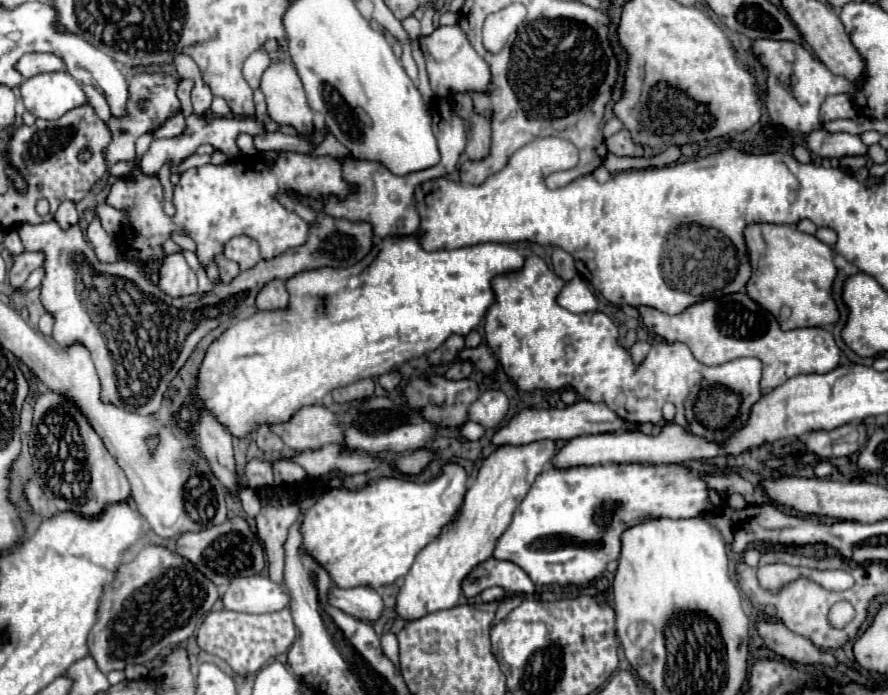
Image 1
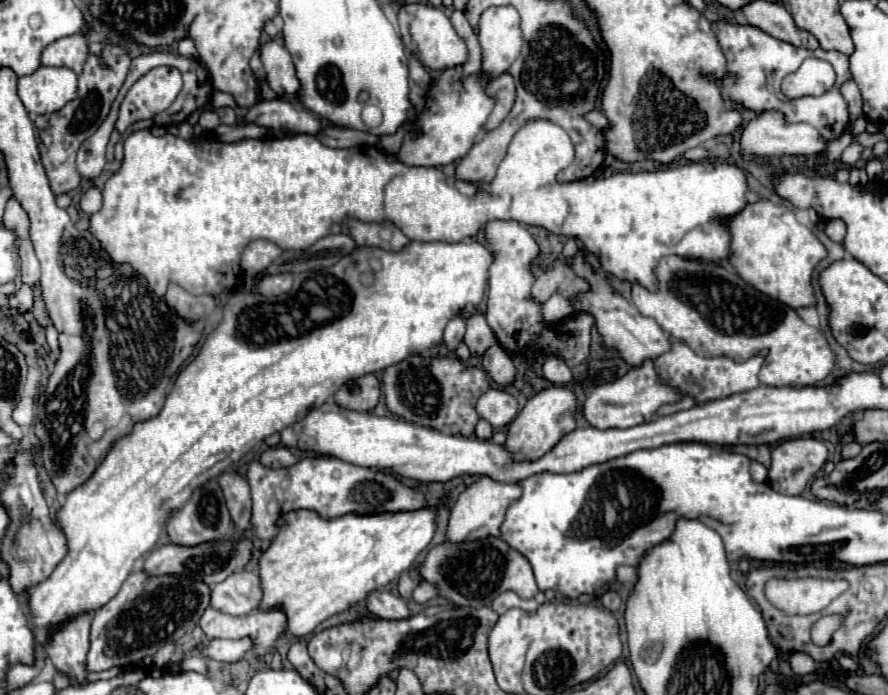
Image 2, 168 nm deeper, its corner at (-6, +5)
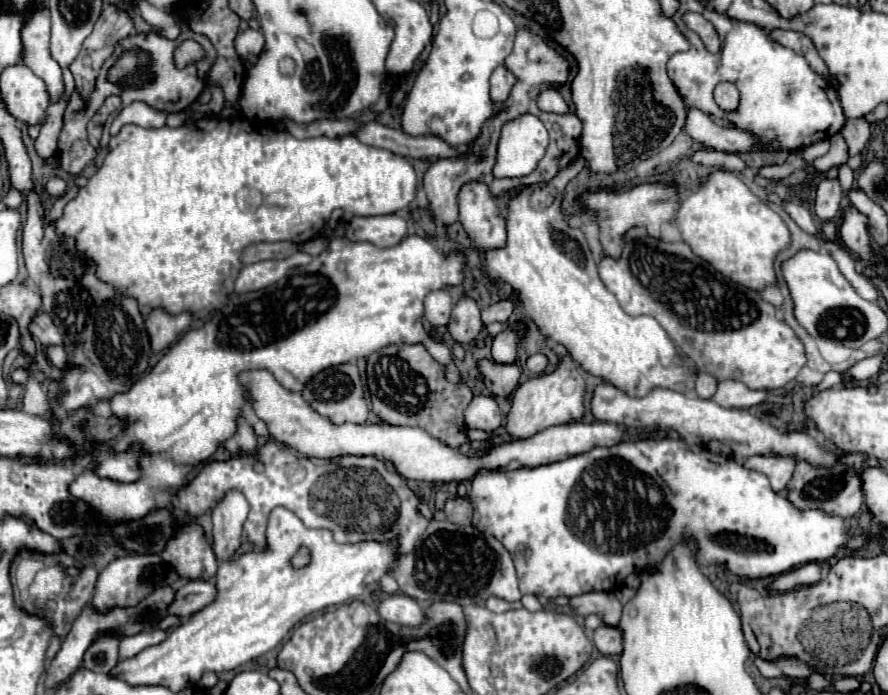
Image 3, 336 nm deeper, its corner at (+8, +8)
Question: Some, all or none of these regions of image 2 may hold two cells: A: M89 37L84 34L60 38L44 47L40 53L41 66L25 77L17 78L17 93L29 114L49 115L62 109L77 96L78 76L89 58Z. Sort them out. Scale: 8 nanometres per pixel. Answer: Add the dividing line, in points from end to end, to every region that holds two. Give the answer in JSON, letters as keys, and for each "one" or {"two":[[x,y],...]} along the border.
{"A":{"two":[[41,66],[65,66],[70,68],[77,76]]}}

